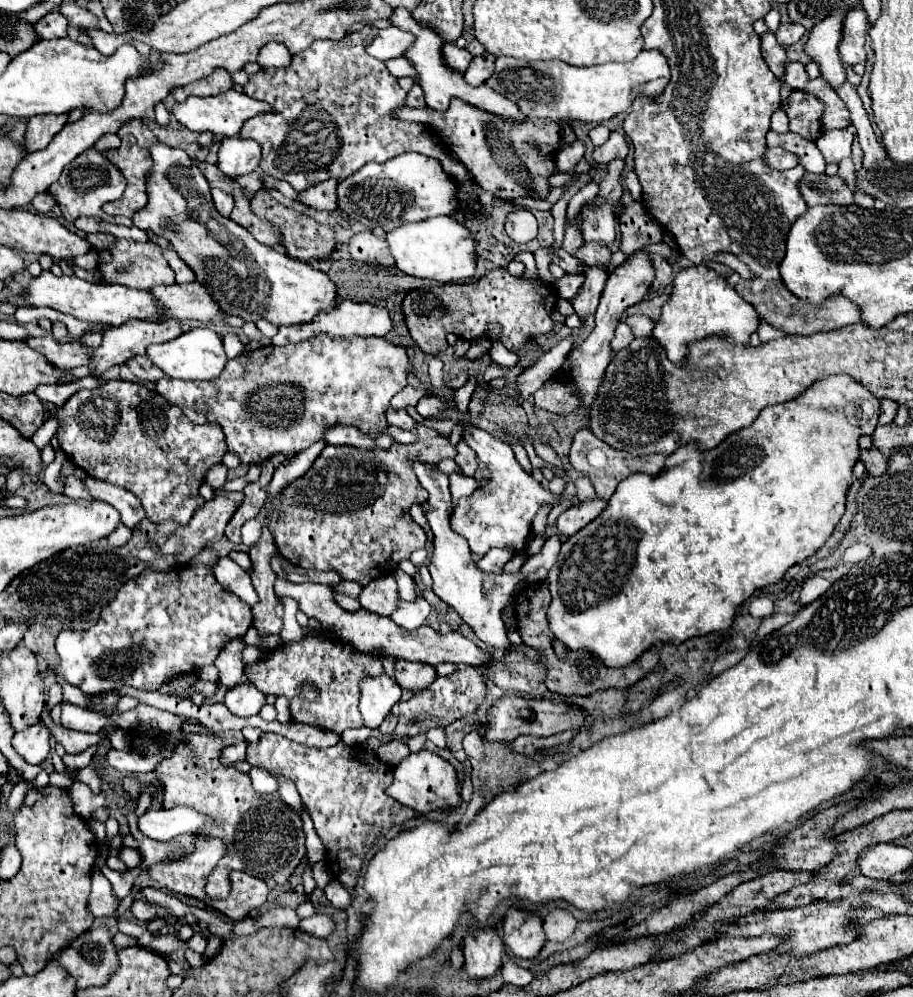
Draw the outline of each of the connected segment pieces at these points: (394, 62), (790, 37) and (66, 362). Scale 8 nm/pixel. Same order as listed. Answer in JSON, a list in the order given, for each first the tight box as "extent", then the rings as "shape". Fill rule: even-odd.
[{"extent":[386,57,418,83],"shape":[[[398,57],[398,59],[390,59],[386,61],[388,69],[396,75],[396,77],[412,77],[416,83],[418,83],[418,75],[414,73],[414,67],[410,71],[410,63],[406,61],[406,57]]]},{"extent":[776,23,806,47],"shape":[[[798,23],[780,25],[780,29],[776,31],[776,39],[778,39],[778,43],[782,43],[784,47],[794,45],[794,43],[800,41],[804,35],[806,35],[806,29],[804,29],[802,25],[798,25]]]},{"extent":[26,333,92,371],"shape":[[[50,333],[44,337],[30,337],[26,343],[34,351],[42,353],[50,361],[50,365],[62,371],[78,365],[86,365],[92,357],[92,353],[82,343],[58,343]]]}]

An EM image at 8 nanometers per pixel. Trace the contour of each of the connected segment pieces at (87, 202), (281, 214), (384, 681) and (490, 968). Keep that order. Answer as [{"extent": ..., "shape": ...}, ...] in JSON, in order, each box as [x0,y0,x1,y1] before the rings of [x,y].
[{"extent":[50,147,132,227],"shape":[[[94,147],[84,151],[82,155],[78,155],[70,167],[64,167],[60,179],[50,187],[50,195],[56,199],[56,203],[60,205],[62,209],[62,217],[66,221],[74,221],[78,219],[80,215],[86,215],[86,217],[100,217],[108,223],[116,223],[116,225],[126,225],[126,227],[132,227],[132,219],[124,216],[112,216],[106,215],[102,211],[102,205],[106,201],[116,201],[122,197],[126,189],[126,179],[118,173],[118,169],[100,153],[96,151]]]},{"extent":[250,191,334,261],"shape":[[[258,191],[252,197],[250,207],[252,207],[254,213],[258,213],[258,217],[264,217],[270,223],[274,223],[276,227],[280,227],[280,231],[282,231],[282,245],[286,247],[286,251],[288,251],[290,257],[300,259],[300,261],[308,261],[308,259],[322,259],[322,257],[326,257],[326,255],[332,253],[332,249],[334,249],[334,231],[330,227],[314,223],[314,219],[310,219],[310,217],[282,207],[266,191]]]},{"extent":[360,673,402,729],"shape":[[[382,673],[374,679],[362,679],[360,693],[360,713],[364,719],[364,727],[376,729],[400,701],[402,689],[394,679]]]},{"extent":[462,929,504,981],"shape":[[[468,929],[462,949],[464,971],[474,981],[492,977],[502,967],[504,943],[496,929]]]}]

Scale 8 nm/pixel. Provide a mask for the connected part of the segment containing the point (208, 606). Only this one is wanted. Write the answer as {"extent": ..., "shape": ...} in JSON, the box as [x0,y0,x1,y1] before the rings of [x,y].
{"extent":[52,549,252,695],"shape":[[[204,549],[202,553],[198,553],[198,557],[194,557],[194,561],[186,563],[182,569],[172,569],[172,571],[152,571],[152,569],[146,569],[142,575],[130,579],[126,585],[122,585],[122,589],[118,589],[116,597],[102,609],[100,613],[100,619],[86,631],[62,631],[56,639],[56,651],[58,651],[58,657],[60,657],[60,663],[58,667],[52,671],[54,675],[62,677],[66,683],[74,685],[74,687],[80,687],[84,693],[88,695],[98,695],[102,691],[116,691],[116,689],[122,689],[122,685],[130,685],[130,687],[136,687],[136,689],[146,689],[146,691],[156,691],[160,683],[164,681],[170,681],[174,675],[180,675],[180,673],[190,673],[192,669],[202,669],[206,665],[214,665],[214,659],[218,657],[218,653],[222,651],[222,647],[234,639],[234,637],[242,637],[250,625],[252,625],[252,611],[250,607],[234,593],[226,591],[214,577],[212,573],[212,567],[216,565],[216,561],[220,559],[220,555],[214,551],[214,549]]]}

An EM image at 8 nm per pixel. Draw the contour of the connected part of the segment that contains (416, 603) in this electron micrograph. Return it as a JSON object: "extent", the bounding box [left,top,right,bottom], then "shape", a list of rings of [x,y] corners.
{"extent":[390,597,432,631],"shape":[[[416,597],[414,601],[400,601],[396,611],[390,617],[400,627],[404,627],[408,631],[414,631],[414,629],[418,629],[426,621],[426,617],[430,615],[430,609],[432,607],[428,605],[428,601],[424,597]]]}

